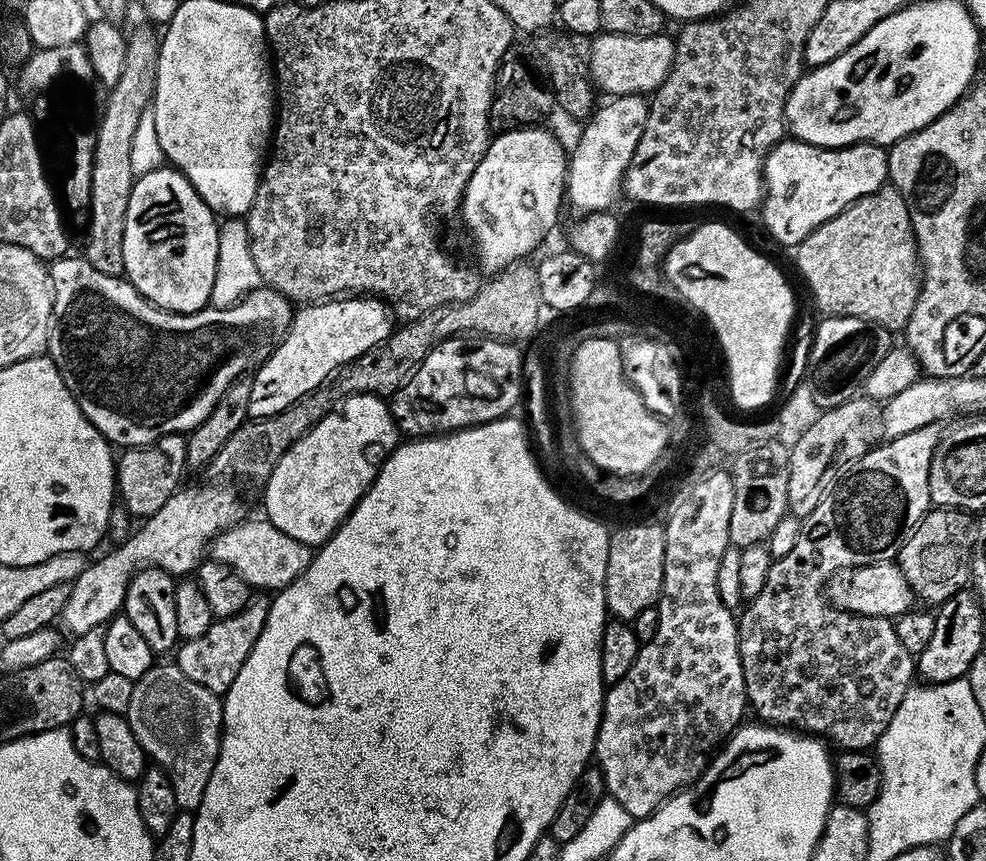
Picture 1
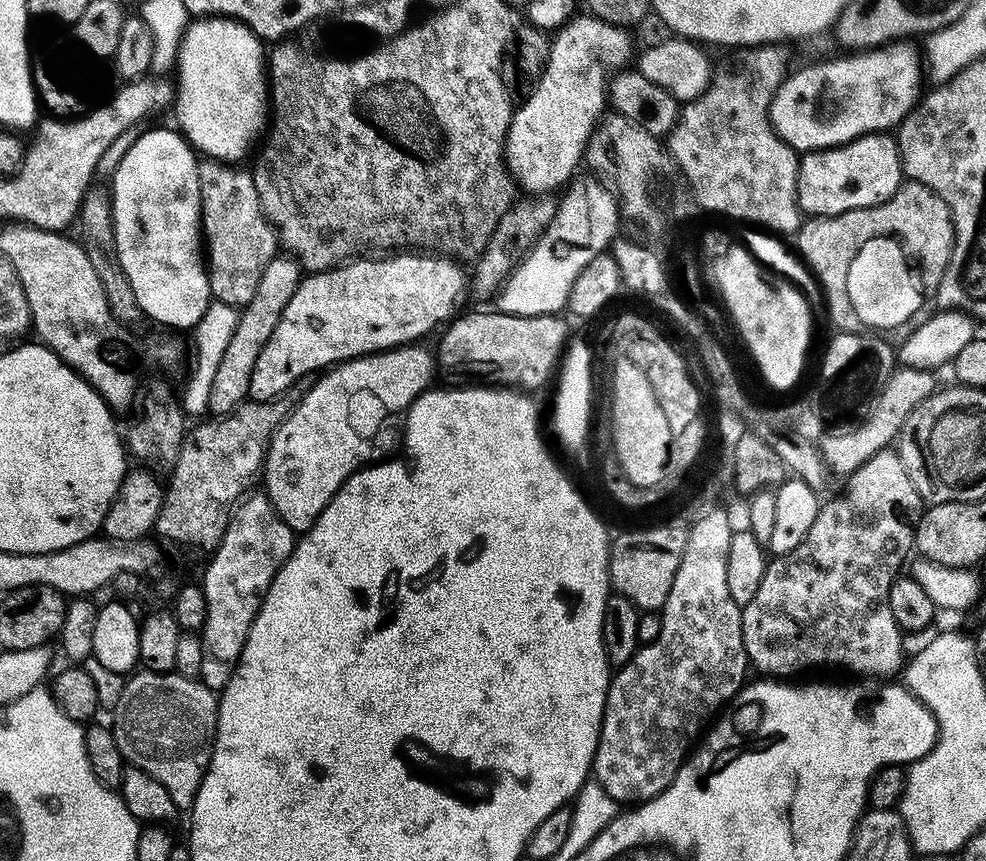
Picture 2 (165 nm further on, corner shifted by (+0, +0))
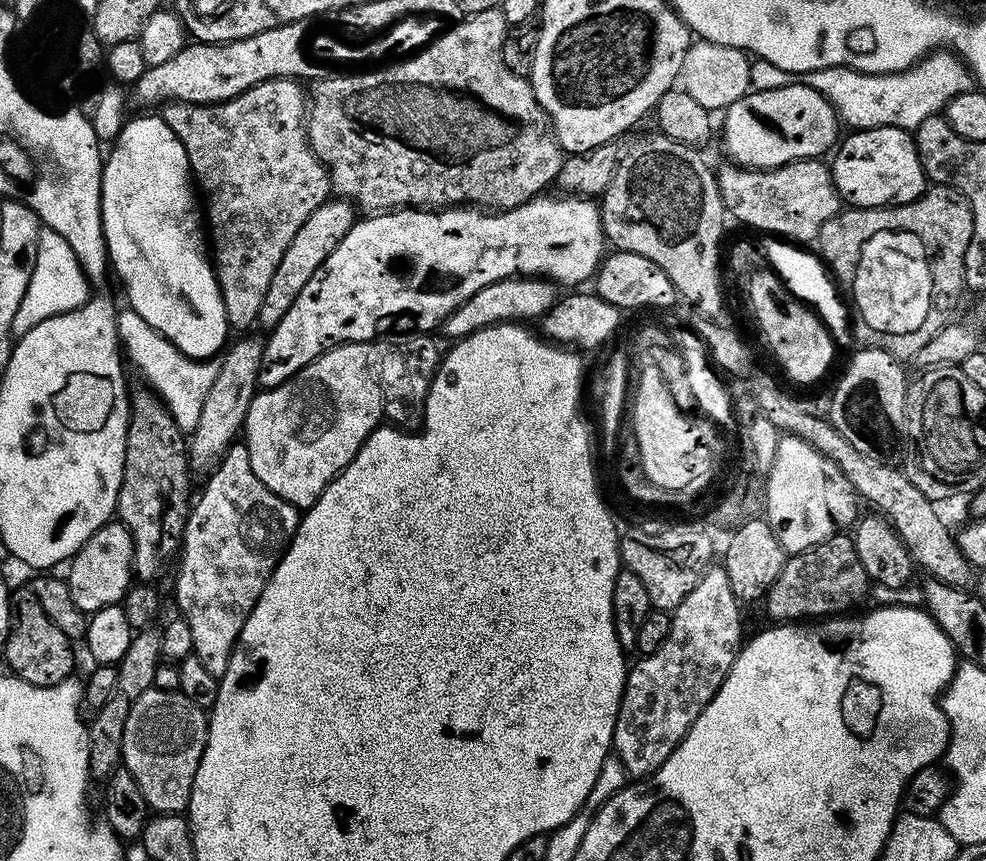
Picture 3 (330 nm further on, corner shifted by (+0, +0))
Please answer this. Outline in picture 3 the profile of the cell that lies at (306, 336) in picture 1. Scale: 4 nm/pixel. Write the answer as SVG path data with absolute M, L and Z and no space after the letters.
M541 194L535 196L533 200L526 201L522 206L503 210L481 210L476 206L449 206L439 210L406 207L357 219L352 229L346 234L346 238L342 238L342 242L338 242L334 254L330 254L330 258L326 258L326 262L322 262L322 266L318 270L314 270L314 278L310 278L310 282L306 282L306 287L302 289L302 294L298 294L298 298L294 298L290 310L286 310L286 314L282 318L282 322L278 322L278 326L271 329L269 336L272 337L266 340L264 344L262 362L258 370L259 387L261 389L273 388L282 382L286 382L294 374L301 372L307 364L314 362L314 358L318 358L323 352L328 351L329 348L336 347L337 344L359 344L363 340L377 339L381 335L380 324L392 323L397 324L400 327L397 329L400 330L413 328L418 332L431 333L433 330L439 329L443 325L444 319L459 304L466 302L466 298L470 298L478 290L482 290L482 286L490 286L499 280L516 277L543 278L560 286L563 286L563 284L572 284L568 286L587 285L584 283L587 280L589 283L595 277L596 271L600 269L600 265L606 255L604 224L600 220L600 209L597 201L579 194L548 195Z

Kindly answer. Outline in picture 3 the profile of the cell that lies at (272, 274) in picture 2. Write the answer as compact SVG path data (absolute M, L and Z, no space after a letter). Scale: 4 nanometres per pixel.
M329 198L322 206L318 206L318 210L314 210L314 214L310 214L310 218L306 218L306 222L302 222L302 230L298 230L290 246L286 246L286 254L282 254L282 262L278 262L278 270L274 270L274 278L266 289L266 299L262 301L262 310L258 310L256 319L259 327L271 330L278 326L278 322L282 322L294 298L298 298L298 294L302 294L302 289L306 287L306 282L314 278L314 270L318 270L322 262L334 254L338 242L346 238L357 219L358 214L351 200Z

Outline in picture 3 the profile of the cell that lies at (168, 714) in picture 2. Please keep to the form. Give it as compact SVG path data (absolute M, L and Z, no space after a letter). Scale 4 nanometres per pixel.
M150 687L140 695L138 702L134 702L134 706L130 706L126 731L122 734L122 767L132 775L134 782L138 782L138 790L142 790L142 798L146 798L153 813L187 813L190 794L194 790L194 774L198 774L208 741L208 718L209 713L205 709L179 691Z

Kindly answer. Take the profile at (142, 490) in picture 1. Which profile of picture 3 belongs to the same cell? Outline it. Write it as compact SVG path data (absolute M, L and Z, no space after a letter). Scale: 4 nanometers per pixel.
M119 522L103 524L78 549L67 565L66 579L70 586L70 598L74 598L74 606L78 606L78 610L85 614L91 614L111 604L120 604L134 583L133 558L134 542L126 525Z

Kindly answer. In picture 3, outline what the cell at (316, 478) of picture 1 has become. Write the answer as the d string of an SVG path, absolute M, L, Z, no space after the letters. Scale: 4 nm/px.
M337 344L336 347L323 352L318 358L314 358L314 362L307 364L301 372L294 374L286 382L282 382L273 388L257 391L256 397L250 402L250 410L246 414L242 429L242 443L248 448L248 461L252 467L252 473L256 475L258 482L262 482L270 490L274 490L274 494L278 494L278 498L290 502L298 510L311 508L313 502L326 490L330 481L340 472L344 472L346 466L350 466L350 462L354 462L354 458L358 454L358 450L362 450L366 438L370 438L373 430L381 427L384 420L384 411L380 408L376 383L374 383L372 375L369 375L368 368L365 368L364 365L365 353L366 349L361 348L359 344Z

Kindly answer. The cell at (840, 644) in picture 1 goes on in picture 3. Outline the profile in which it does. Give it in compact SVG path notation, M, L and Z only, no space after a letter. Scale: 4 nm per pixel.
M837 534L826 543L789 555L782 574L770 586L766 597L769 621L804 622L809 618L831 618L844 613L864 600L870 581L862 562L856 556L853 537Z

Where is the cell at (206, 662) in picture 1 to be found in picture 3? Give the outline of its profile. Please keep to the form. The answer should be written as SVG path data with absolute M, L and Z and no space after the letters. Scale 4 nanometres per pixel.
M242 442L233 443L232 447L224 453L224 459L216 465L211 475L207 477L207 480L208 485L201 490L200 497L197 500L195 497L194 503L191 505L188 521L184 527L184 539L178 553L180 569L176 572L176 604L180 607L177 608L179 615L183 616L190 626L190 634L194 637L193 653L200 659L202 666L206 666L208 673L214 674L219 678L226 674L226 666L230 666L232 652L240 642L242 626L246 626L246 618L250 618L258 598L262 598L262 590L266 590L266 582L270 582L270 574L274 574L278 562L284 557L284 551L288 549L288 544L292 541L293 534L296 533L296 527L300 525L301 513L290 502L278 498L278 494L274 494L274 490L270 490L265 484L258 482L258 478L252 473L252 467L248 461L248 448Z

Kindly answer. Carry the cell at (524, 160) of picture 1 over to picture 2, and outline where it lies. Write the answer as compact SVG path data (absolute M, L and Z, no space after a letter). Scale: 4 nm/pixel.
M577 14L551 37L552 49L548 55L548 64L536 81L536 87L531 89L527 97L529 100L513 111L512 125L508 127L508 141L504 143L508 170L525 193L555 193L555 188L563 189L577 175L576 167L581 167L584 148L592 136L592 130L605 115L604 106L606 108L609 103L610 77L613 73L625 71L631 65L628 64L631 60L633 63L632 40L628 36L631 35L627 28L602 22L591 14Z

